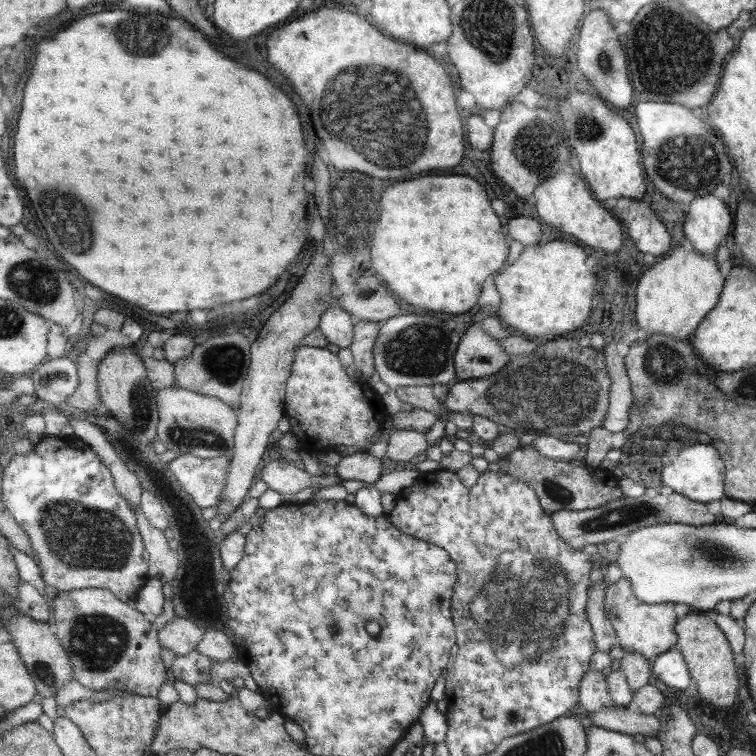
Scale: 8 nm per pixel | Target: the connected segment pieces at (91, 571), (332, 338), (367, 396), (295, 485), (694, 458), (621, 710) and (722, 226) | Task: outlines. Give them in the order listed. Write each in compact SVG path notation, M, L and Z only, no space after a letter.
M44 436L28 454L15 454L9 464L3 468L3 500L4 507L10 512L12 518L28 534L30 547L34 551L32 558L36 559L46 585L54 586L59 592L70 592L83 588L105 588L115 593L115 596L119 597L121 601L125 601L131 606L136 604L139 590L147 583L149 572L148 562L142 558L144 556L143 535L138 532L139 528L136 528L136 516L132 514L128 502L120 496L119 492L116 492L110 470L105 464L102 464L102 460L84 442L77 440L74 436L60 438L58 436Z
M330 307L320 317L320 330L329 343L336 344L340 349L348 348L354 341L354 324L356 318L348 314L346 310L338 307Z
M303 344L298 347L291 377L287 381L286 416L291 426L289 432L299 441L299 450L319 454L335 450L338 445L344 445L362 448L363 452L368 452L370 440L382 430L386 418L382 400L370 388L366 386L366 382L352 382L352 377L343 368L337 354L330 350Z
M282 458L265 465L260 472L260 480L264 480L269 489L285 497L283 505L290 505L289 498L302 489L314 487L314 485L320 485L321 488L342 484L342 480L337 475L310 476L305 470L300 470L288 462L282 462Z
M706 444L688 446L679 452L676 460L672 460L662 470L661 481L664 485L670 486L674 493L702 504L708 504L713 500L722 500L724 499L724 480L727 480L727 473L726 462L722 462L720 457L716 448L712 448L712 446L706 446Z
M606 707L594 713L584 713L589 716L594 726L614 730L622 734L643 734L644 737L656 737L661 722L654 715L631 711L625 707Z
M708 194L696 197L689 204L684 234L692 241L694 250L704 256L716 256L722 238L732 228L732 214L724 200Z

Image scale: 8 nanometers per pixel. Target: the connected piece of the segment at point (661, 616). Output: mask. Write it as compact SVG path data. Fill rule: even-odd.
M620 578L615 584L608 584L604 597L604 610L608 620L614 627L620 646L627 653L640 654L644 659L654 659L670 650L676 644L676 612L674 602L662 604L644 604L632 590L632 582L628 578Z

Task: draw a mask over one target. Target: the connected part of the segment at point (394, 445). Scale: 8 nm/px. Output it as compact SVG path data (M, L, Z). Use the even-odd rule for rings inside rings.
M395 430L388 442L386 458L408 462L428 448L429 445L424 433L414 430Z

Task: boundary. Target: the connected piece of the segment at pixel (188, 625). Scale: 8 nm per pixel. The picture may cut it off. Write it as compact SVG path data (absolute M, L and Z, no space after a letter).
M175 617L160 629L160 641L164 649L169 649L176 657L186 656L195 651L195 647L204 638L204 633L194 622Z

